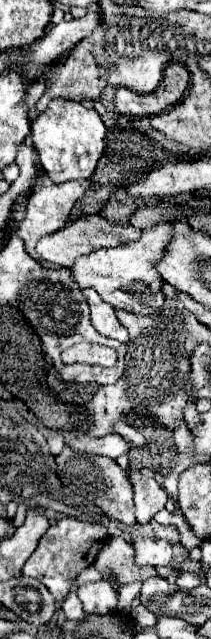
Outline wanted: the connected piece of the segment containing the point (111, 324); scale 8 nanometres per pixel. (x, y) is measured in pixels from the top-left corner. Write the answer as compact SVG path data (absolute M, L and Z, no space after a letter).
M84 289L82 293L86 295L86 301L90 305L90 321L96 327L96 331L106 335L106 337L112 337L112 339L118 339L122 343L128 343L128 331L124 331L124 327L116 319L114 307L104 303L96 295L96 291L92 291L92 289Z

